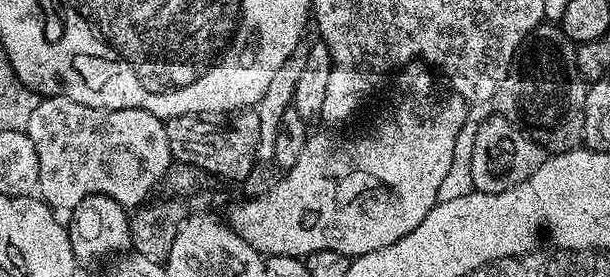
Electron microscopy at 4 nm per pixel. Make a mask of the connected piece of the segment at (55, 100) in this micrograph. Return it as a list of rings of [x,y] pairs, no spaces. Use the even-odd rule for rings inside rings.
[[[61,94],[49,95],[40,98],[39,104],[34,109],[29,120],[26,132],[29,141],[33,141],[33,149],[37,149],[37,165],[39,166],[38,198],[42,199],[48,207],[58,209],[60,212],[63,210],[64,213],[72,212],[85,197],[89,197],[91,194],[104,194],[105,197],[111,197],[126,209],[138,208],[148,198],[146,195],[154,189],[155,185],[157,187],[162,182],[163,176],[167,174],[167,170],[173,165],[171,150],[169,149],[169,137],[165,137],[165,122],[145,109],[97,109],[84,103],[69,101],[69,97]]]

